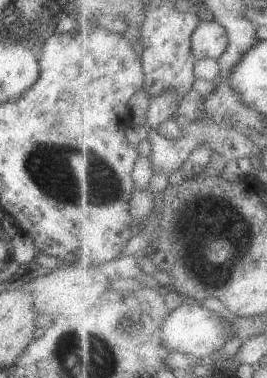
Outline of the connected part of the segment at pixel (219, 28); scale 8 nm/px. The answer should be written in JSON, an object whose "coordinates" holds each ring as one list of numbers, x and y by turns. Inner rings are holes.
{"coordinates":[[214,18,213,21,203,21,196,29,193,38,193,49,198,60,222,58,230,47,228,29]]}

